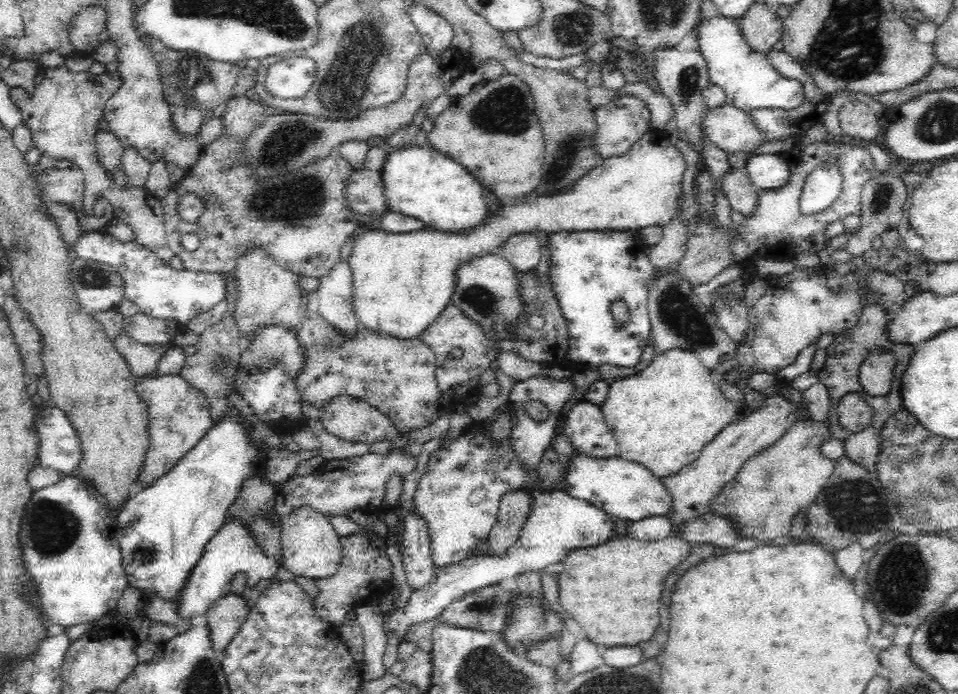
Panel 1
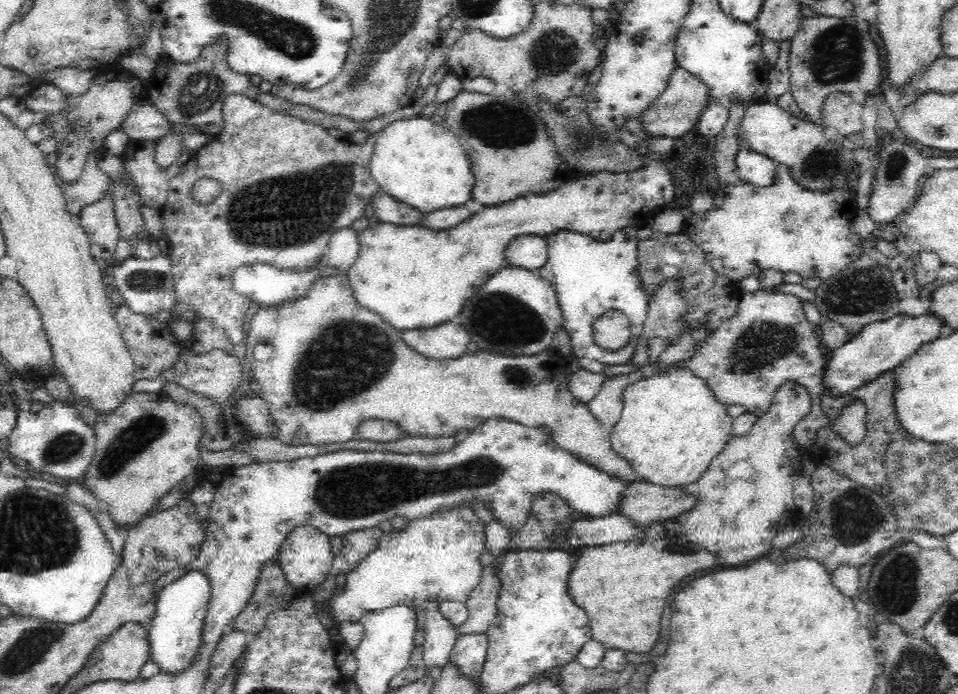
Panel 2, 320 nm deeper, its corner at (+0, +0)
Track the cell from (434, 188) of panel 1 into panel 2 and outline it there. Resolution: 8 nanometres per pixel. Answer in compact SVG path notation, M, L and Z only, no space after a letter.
M423 116L394 121L376 135L370 173L382 193L422 214L463 206L472 199L475 186L471 164L456 136Z

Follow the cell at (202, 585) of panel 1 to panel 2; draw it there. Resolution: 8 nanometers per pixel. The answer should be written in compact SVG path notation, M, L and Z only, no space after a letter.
M187 567L184 576L176 578L164 586L155 602L154 618L147 624L150 658L160 667L160 671L181 671L190 665L197 654L201 632L212 593L210 577L202 570Z

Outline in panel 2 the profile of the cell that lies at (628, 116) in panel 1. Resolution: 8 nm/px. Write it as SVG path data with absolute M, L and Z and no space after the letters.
M675 64L664 90L640 113L638 119L642 124L642 132L652 138L668 136L672 139L688 134L699 122L700 114L704 112L703 106L708 98L710 98L708 87L698 77Z

